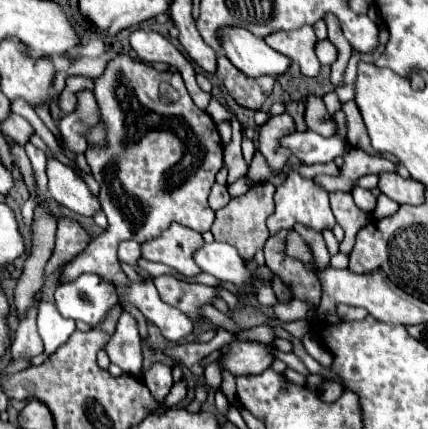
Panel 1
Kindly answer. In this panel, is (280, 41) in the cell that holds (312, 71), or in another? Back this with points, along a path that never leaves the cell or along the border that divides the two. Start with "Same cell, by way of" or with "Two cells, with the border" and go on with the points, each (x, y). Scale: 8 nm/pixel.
Same cell, by way of (297, 53)

